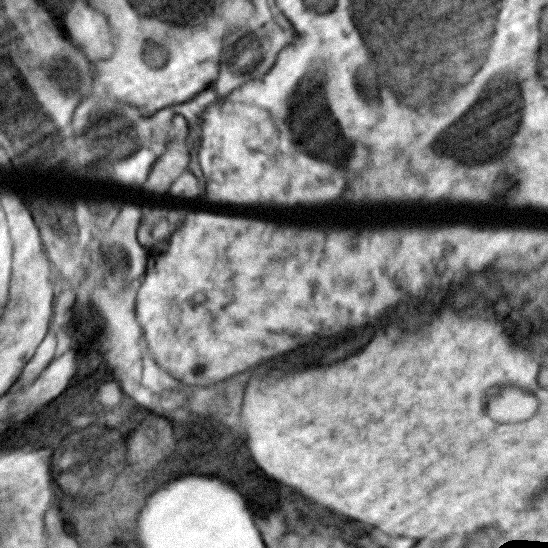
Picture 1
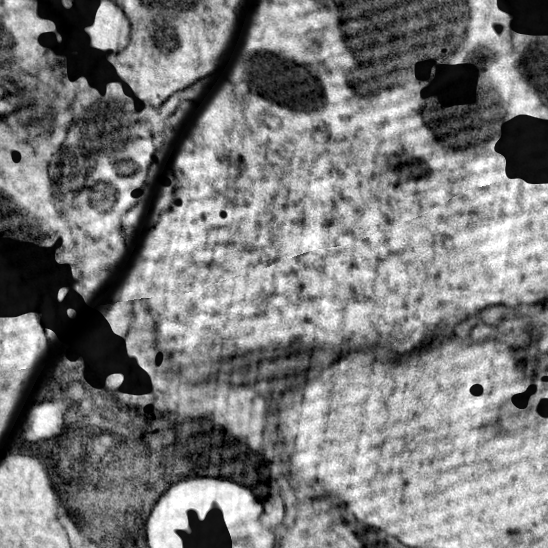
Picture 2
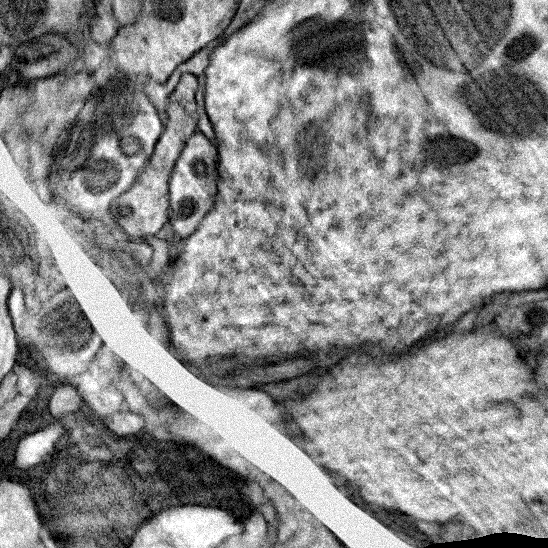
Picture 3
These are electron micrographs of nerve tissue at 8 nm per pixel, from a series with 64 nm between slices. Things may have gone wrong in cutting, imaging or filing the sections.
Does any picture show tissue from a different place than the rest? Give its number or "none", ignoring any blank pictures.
none

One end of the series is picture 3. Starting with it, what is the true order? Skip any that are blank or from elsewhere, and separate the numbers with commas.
3, 2, 1

